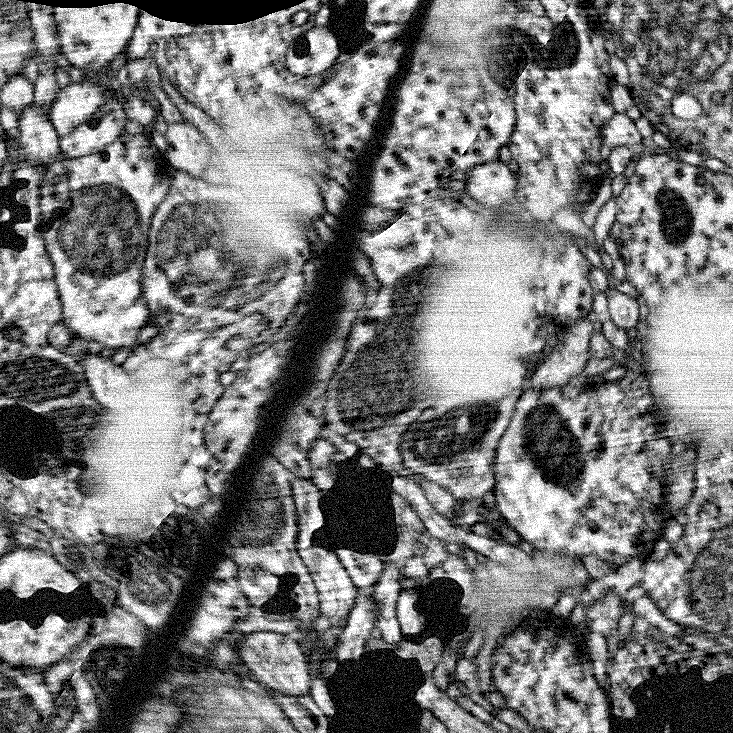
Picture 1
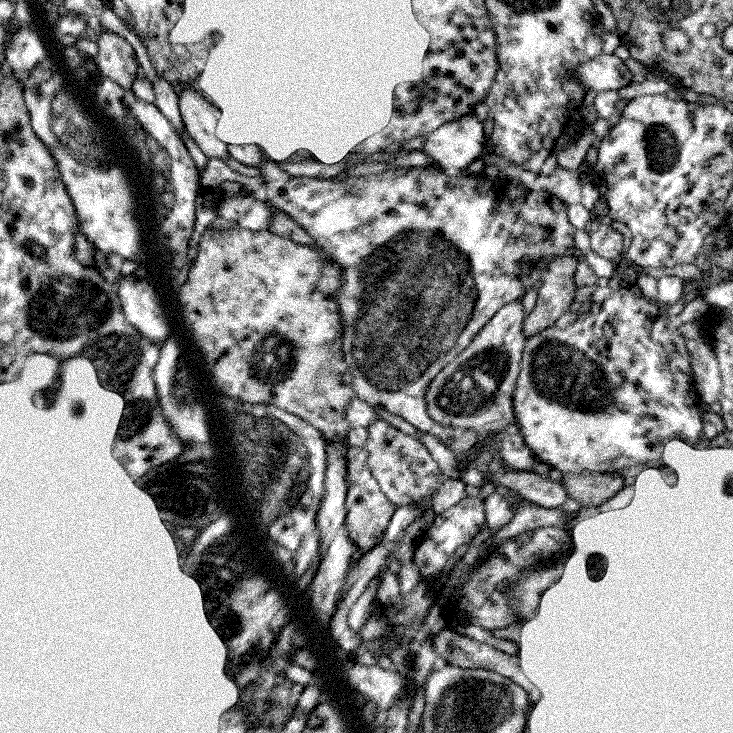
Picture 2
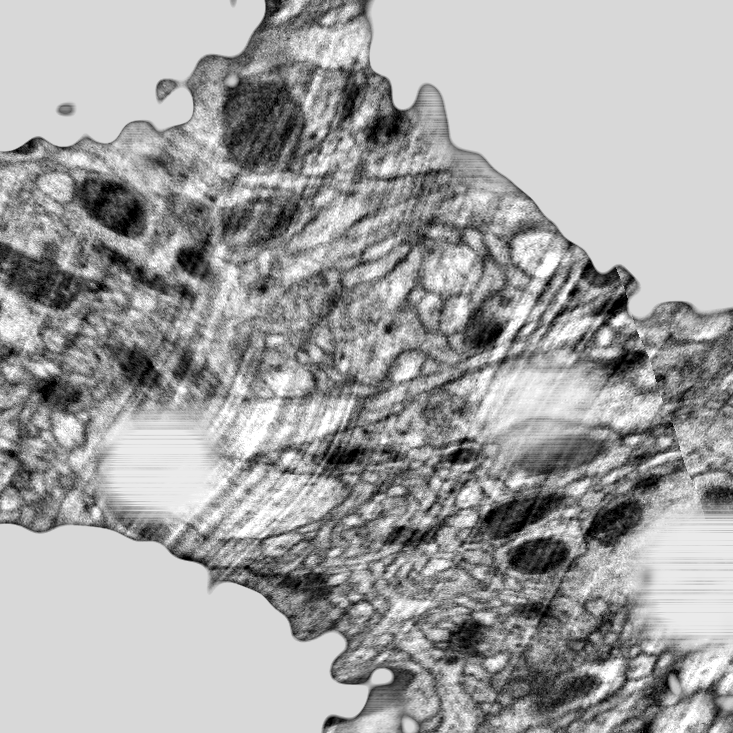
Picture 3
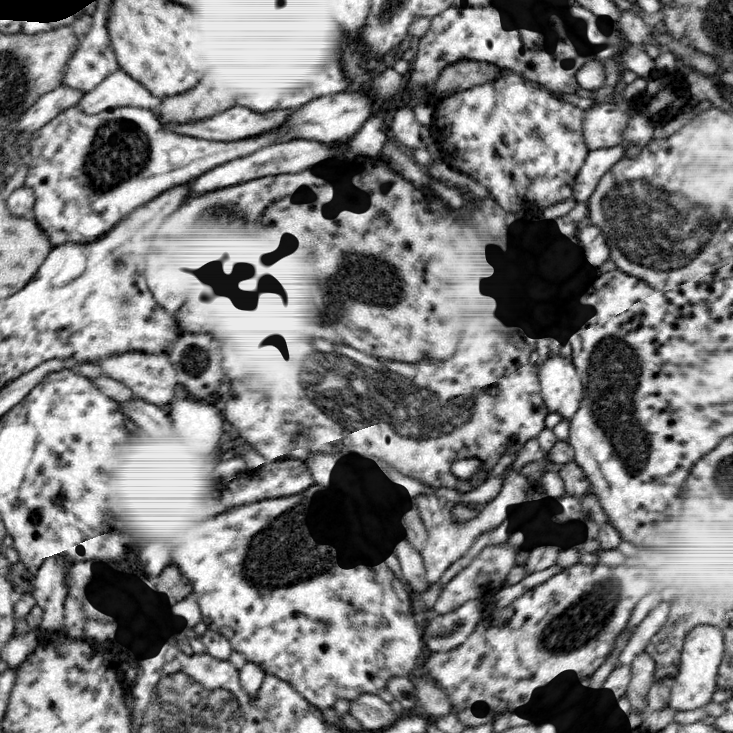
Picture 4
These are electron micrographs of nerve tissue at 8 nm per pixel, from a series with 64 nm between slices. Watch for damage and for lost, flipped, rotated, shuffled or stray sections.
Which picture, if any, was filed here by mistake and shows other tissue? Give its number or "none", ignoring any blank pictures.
3

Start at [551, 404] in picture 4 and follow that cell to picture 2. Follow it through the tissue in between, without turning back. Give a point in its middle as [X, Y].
[455, 145]

